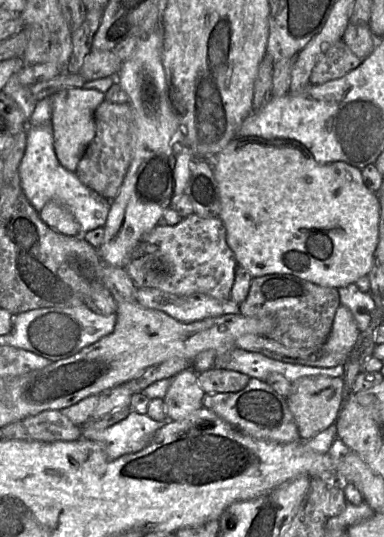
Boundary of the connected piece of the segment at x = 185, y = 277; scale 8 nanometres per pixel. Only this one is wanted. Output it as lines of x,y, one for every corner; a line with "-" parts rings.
194,213
176,225
157,225
140,241
124,268
138,288
156,288
177,296
204,294
218,300
227,300
231,298
237,266
235,255
226,240
223,221
219,217
201,217

